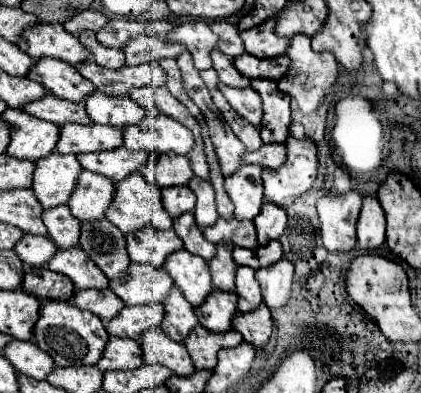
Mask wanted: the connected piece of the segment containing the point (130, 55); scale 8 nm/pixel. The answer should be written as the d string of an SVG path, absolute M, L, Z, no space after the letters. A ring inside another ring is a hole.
M137 35L127 41L127 45L121 49L125 53L125 65L141 65L151 63L159 57L177 57L185 47L179 43L165 43L147 35Z

